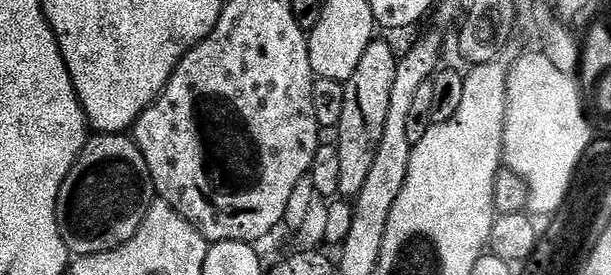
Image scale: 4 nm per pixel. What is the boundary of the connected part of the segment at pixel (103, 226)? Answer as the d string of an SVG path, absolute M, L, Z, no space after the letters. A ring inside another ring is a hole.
M118 133L89 136L87 145L80 152L80 157L70 171L70 175L66 175L62 183L62 191L58 195L56 218L58 227L62 231L62 239L68 244L69 250L76 255L105 253L111 249L117 249L118 246L126 244L138 231L142 219L148 213L144 201L153 200L152 176L135 140L131 136ZM112 173L128 173L128 177L120 177L120 181L116 181Z

